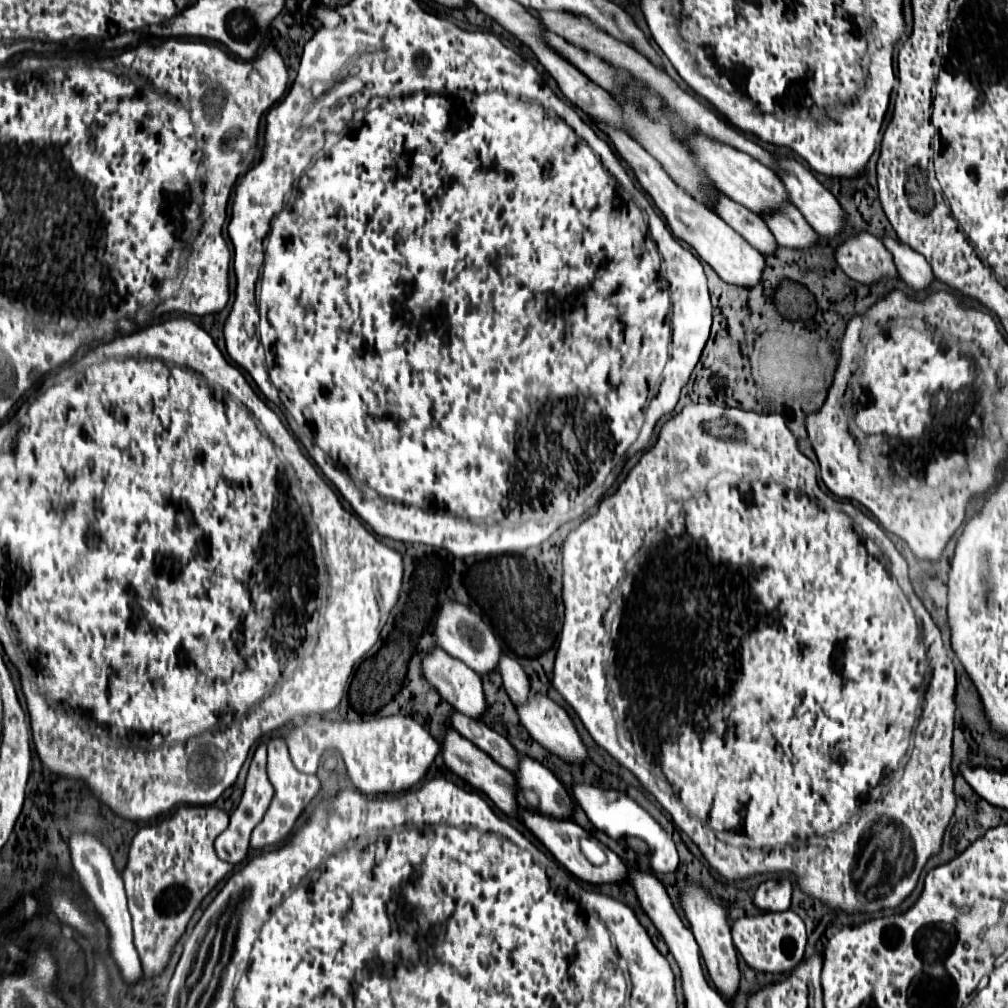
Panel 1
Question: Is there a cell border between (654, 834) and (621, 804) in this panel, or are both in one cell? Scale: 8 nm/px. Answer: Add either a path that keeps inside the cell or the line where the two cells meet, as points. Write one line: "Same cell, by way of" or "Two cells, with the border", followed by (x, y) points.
Same cell, by way of (635, 824)

